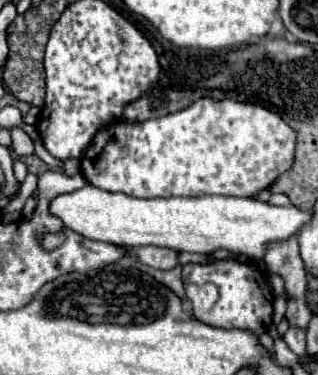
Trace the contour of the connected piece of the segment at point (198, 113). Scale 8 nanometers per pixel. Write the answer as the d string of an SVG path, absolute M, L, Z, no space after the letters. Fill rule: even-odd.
M201 98L185 110L151 118L145 122L127 122L123 118L107 124L91 142L91 148L81 156L81 174L85 180L107 192L123 192L135 198L157 196L197 196L197 194L223 194L223 196L257 196L269 188L279 174L291 168L295 154L297 132L285 124L275 112L235 100Z

